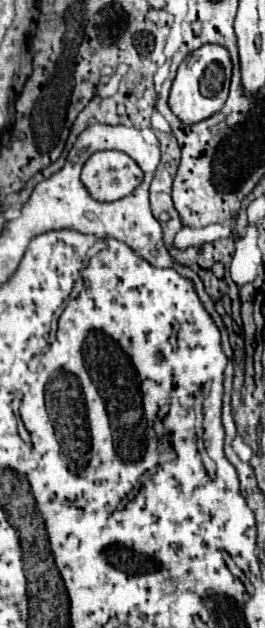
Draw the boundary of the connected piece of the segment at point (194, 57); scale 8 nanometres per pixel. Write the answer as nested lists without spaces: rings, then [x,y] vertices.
[[[206,43],[200,49],[192,51],[188,55],[188,59],[184,59],[180,63],[176,79],[170,89],[168,105],[182,123],[190,125],[190,123],[208,119],[210,115],[218,113],[222,109],[222,105],[226,103],[230,77],[232,77],[232,61],[230,61],[228,49],[222,45],[216,45],[216,43]]]

